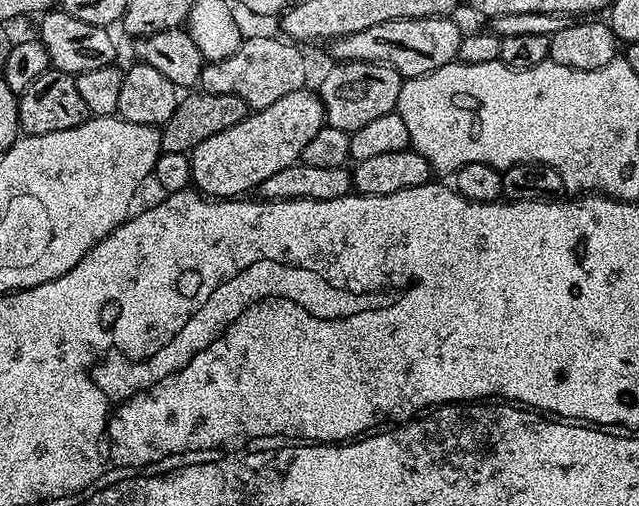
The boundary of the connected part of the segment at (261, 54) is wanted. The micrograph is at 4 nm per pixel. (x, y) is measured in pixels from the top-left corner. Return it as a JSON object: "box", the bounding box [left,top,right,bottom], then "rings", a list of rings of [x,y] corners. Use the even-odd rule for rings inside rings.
{"box":[198,37,307,111],"rings":[[[243,37],[239,47],[226,59],[203,65],[198,86],[208,94],[240,96],[251,111],[268,108],[268,104],[276,104],[283,96],[303,89],[307,85],[306,58],[293,41],[278,38]]]}

